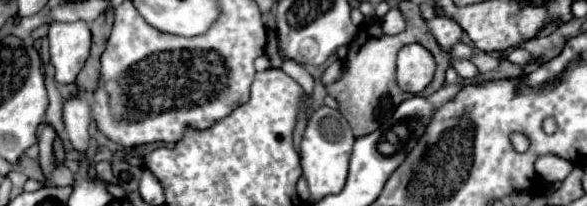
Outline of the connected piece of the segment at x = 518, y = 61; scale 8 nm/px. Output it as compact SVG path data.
M516 47L510 51L507 59L516 65L524 65L531 61L531 56L525 49Z

